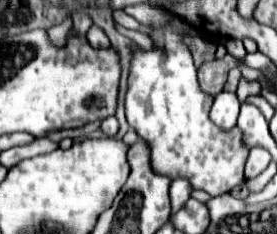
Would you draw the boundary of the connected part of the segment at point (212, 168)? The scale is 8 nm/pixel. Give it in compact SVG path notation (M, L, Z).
M171 17L169 25L155 27L155 33L151 33L151 39L157 43L155 51L137 49L133 53L125 113L131 129L135 129L139 139L147 143L151 167L157 175L165 175L169 179L181 177L187 179L193 189L201 189L209 195L221 195L229 193L245 179L243 169L249 149L245 147L239 127L221 131L211 123L209 109L213 105L213 97L201 91L193 57L179 33L187 27L189 25L183 19Z

